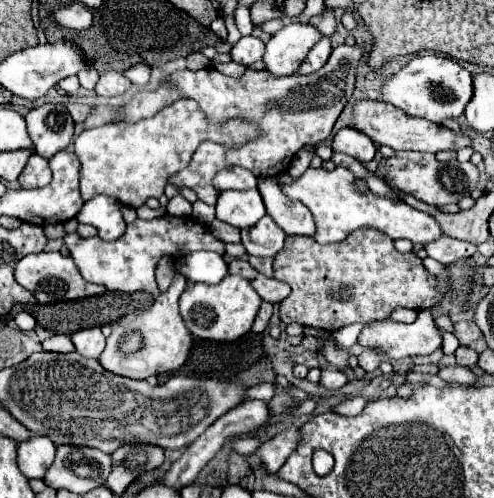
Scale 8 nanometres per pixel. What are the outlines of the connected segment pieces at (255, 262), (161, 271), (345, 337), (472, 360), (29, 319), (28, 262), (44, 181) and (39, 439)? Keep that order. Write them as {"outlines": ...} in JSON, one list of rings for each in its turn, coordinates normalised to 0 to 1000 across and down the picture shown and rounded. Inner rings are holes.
{"outlines":[[[[502,516],[502,528],[506,528],[522,548],[534,548],[538,556],[551,556],[551,528],[555,528],[551,516]]],[[[348,516],[324,520],[324,528],[320,528],[320,536],[316,536],[316,564],[320,564],[324,584],[336,584],[336,580],[344,576],[352,552],[356,552],[356,544],[352,544],[352,524],[348,524]]],[[[719,649],[704,653],[670,669],[680,693],[690,699],[704,699],[723,689],[725,675],[737,651]]],[[[927,697],[923,701],[923,729],[939,737],[960,737],[968,725],[968,709],[951,697]]],[[[36,629],[36,633],[28,637],[28,645],[32,645],[32,653],[36,653],[45,665],[61,665],[61,661],[69,661],[73,655],[73,643],[61,629]]],[[[85,504],[73,512],[57,512],[45,516],[32,532],[28,544],[32,564],[57,580],[77,608],[97,612],[97,608],[117,608],[117,604],[142,604],[142,600],[170,600],[170,596],[186,596],[186,592],[202,592],[215,584],[215,576],[206,572],[190,572],[178,568],[162,544],[154,540],[150,524],[142,516],[126,516],[117,504]]],[[[65,311],[57,331],[49,335],[49,343],[40,347],[36,363],[49,380],[77,380],[77,376],[93,376],[105,359],[105,343],[97,335],[97,323],[81,311]]],[[[69,873],[65,882],[53,882],[36,890],[36,938],[53,958],[85,962],[93,942],[109,926],[113,894],[85,873]]]]}

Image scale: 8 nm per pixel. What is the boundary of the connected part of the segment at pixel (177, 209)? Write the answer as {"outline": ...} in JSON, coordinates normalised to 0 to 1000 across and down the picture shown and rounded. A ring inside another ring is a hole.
{"outline":[[[356,392],[356,396],[348,396],[348,400],[340,404],[336,424],[340,424],[344,432],[352,432],[352,436],[385,436],[385,428],[389,428],[389,412],[385,412],[372,396]]]}

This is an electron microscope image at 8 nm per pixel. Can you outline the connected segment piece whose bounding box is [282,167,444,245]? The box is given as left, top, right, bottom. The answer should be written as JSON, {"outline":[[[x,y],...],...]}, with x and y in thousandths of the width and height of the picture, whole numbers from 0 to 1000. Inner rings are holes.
{"outline":[[[628,335],[603,363],[595,363],[591,371],[575,371],[571,384],[587,400],[611,404],[628,420],[640,444],[636,480],[644,488],[680,488],[733,456],[769,460],[789,480],[830,480],[834,488],[850,488],[850,492],[866,492],[899,472],[899,464],[891,464],[891,452],[883,448],[883,440],[874,440],[874,432],[834,420],[818,404],[798,408],[789,400],[761,396],[757,388],[741,388],[741,392],[721,388],[717,351],[696,335],[680,335],[676,343]]]}

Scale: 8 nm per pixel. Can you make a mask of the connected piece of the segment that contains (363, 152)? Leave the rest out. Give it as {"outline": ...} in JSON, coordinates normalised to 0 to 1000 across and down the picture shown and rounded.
{"outline":[[[696,255],[680,267],[680,275],[672,283],[672,299],[700,307],[700,311],[733,323],[733,327],[753,323],[761,311],[761,291],[737,267],[709,259],[709,255]]]}

